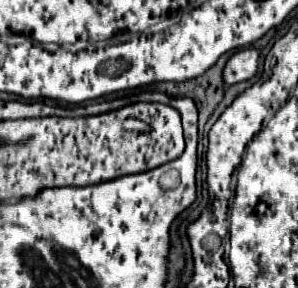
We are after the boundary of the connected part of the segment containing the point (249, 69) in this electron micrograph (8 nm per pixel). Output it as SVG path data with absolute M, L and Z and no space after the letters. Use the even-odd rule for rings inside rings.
M246 48L246 50L232 54L222 70L224 86L232 86L236 82L250 80L258 70L258 56L260 52L256 48Z

